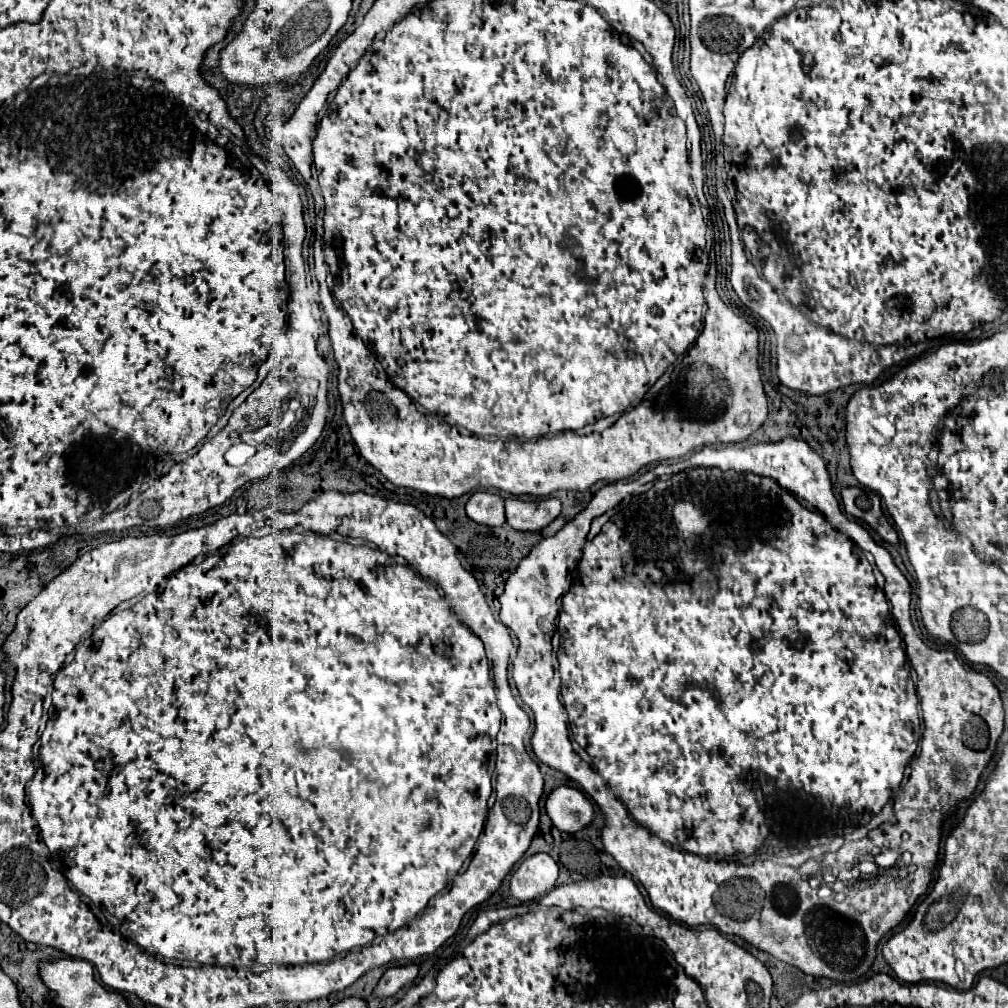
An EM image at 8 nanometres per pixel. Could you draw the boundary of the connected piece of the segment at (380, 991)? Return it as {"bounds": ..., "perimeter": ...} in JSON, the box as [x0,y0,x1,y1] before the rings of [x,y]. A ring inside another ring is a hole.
{"bounds":[375,964,417,998],"perimeter":[[[407,964],[407,966],[395,966],[385,970],[381,982],[375,988],[375,996],[385,998],[385,996],[393,996],[397,994],[401,988],[405,988],[407,984],[411,984],[417,978],[417,966],[415,964]]]}

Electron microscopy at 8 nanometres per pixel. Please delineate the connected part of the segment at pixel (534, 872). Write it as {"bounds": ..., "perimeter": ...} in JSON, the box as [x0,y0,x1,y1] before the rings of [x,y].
{"bounds":[511,854,559,902],"perimeter":[[[533,854],[525,858],[511,876],[511,894],[525,902],[555,886],[559,874],[557,862],[549,854]]]}

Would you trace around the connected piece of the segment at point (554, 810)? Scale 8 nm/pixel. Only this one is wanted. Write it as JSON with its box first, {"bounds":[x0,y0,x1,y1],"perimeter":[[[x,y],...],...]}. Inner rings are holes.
{"bounds":[545,786,593,834],"perimeter":[[[571,786],[553,788],[545,800],[545,810],[551,822],[569,834],[579,832],[593,820],[593,804],[581,790]]]}

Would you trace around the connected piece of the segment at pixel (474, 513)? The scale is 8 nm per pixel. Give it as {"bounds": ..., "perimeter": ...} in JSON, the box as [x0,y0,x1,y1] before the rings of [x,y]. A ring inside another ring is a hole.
{"bounds":[467,490,505,526],"perimeter":[[[477,490],[467,502],[467,516],[485,526],[505,524],[505,500],[495,492]]]}

